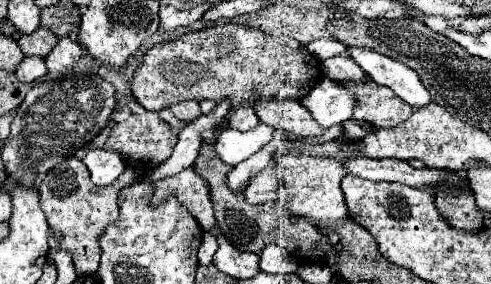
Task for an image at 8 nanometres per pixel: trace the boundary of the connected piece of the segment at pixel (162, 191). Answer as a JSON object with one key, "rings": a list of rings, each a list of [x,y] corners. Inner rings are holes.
{"rings":[[[187,167],[181,173],[161,181],[151,181],[151,187],[153,195],[149,199],[149,205],[159,207],[169,197],[177,197],[177,201],[189,209],[189,213],[205,231],[217,225],[213,217],[209,183],[205,183],[205,179],[197,173],[195,167]]]}

